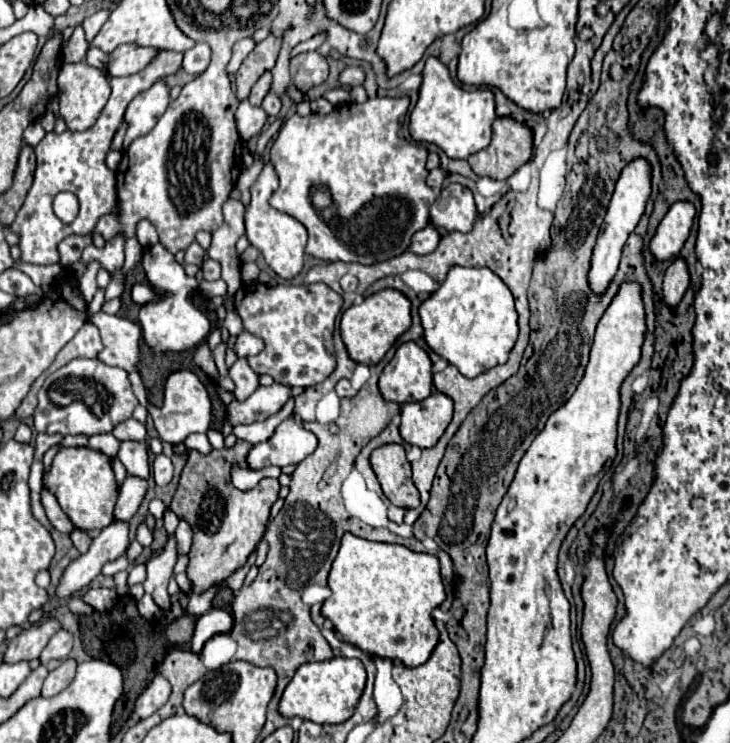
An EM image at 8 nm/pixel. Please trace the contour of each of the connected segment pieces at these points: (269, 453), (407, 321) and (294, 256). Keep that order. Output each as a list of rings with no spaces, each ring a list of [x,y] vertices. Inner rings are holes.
[[[291,416],[275,428],[273,436],[267,442],[253,446],[253,450],[247,456],[247,462],[253,470],[271,464],[283,468],[287,464],[299,464],[315,448],[317,436],[311,430],[303,428],[303,424]]]
[[[381,290],[367,296],[359,306],[351,306],[341,316],[341,336],[349,356],[361,364],[377,364],[395,340],[411,328],[411,302],[399,290]]]
[[[267,162],[263,172],[255,180],[255,184],[251,186],[251,202],[249,202],[247,210],[245,210],[245,236],[263,254],[265,262],[277,272],[277,276],[281,276],[285,280],[291,280],[303,268],[307,230],[299,220],[295,220],[289,214],[283,214],[283,212],[275,210],[269,204],[269,198],[277,190],[277,186],[279,186],[277,172],[275,172],[273,164]]]

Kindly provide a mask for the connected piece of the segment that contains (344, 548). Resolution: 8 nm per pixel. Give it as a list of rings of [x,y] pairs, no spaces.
[[[347,532],[341,540],[337,558],[333,560],[327,586],[331,588],[331,596],[325,600],[321,612],[333,622],[335,630],[345,642],[361,648],[369,656],[389,658],[391,662],[399,662],[407,668],[417,668],[429,660],[439,642],[439,630],[431,612],[445,600],[443,582],[439,576],[439,560],[435,556],[413,552],[401,544],[363,540]]]

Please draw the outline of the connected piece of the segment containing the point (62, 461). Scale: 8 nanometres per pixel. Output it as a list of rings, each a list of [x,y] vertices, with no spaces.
[[[61,448],[53,458],[51,470],[45,474],[47,488],[55,494],[61,510],[69,516],[75,528],[103,530],[113,522],[113,508],[119,496],[119,484],[115,480],[111,458],[93,448]]]

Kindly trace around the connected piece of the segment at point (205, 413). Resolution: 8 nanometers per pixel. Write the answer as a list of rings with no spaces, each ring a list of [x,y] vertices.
[[[177,370],[173,372],[165,382],[165,400],[161,408],[149,408],[149,414],[153,416],[155,428],[159,432],[159,438],[177,444],[183,442],[193,432],[207,432],[211,424],[211,400],[201,384],[201,380],[191,370]]]

